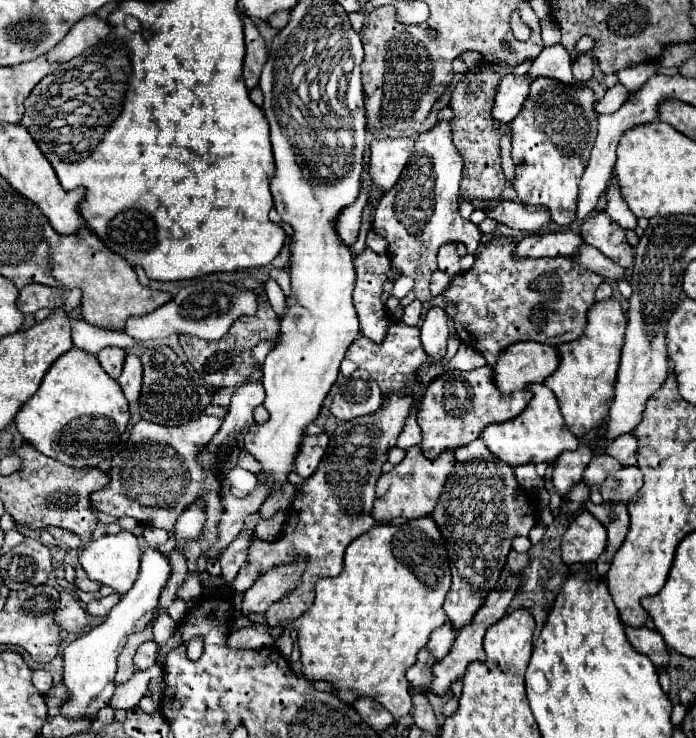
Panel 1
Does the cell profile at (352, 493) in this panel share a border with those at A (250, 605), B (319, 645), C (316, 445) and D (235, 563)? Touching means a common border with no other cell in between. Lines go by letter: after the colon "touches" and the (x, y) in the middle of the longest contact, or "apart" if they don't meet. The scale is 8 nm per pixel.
A: touches (279, 566)
B: touches (332, 576)
C: touches (321, 460)
D: touches (243, 564)

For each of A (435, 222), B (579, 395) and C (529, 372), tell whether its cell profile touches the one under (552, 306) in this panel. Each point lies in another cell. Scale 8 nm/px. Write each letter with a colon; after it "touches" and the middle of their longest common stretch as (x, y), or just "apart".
A: touches (474, 260)
B: touches (584, 328)
C: touches (522, 341)

